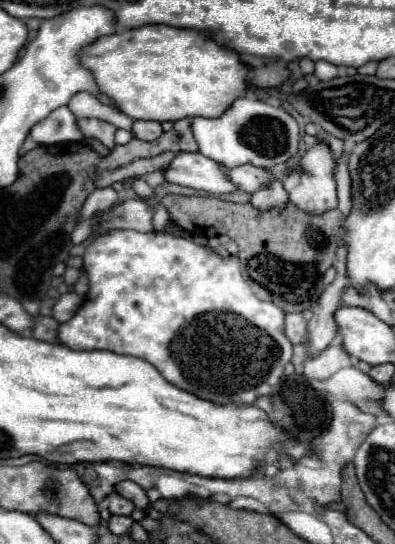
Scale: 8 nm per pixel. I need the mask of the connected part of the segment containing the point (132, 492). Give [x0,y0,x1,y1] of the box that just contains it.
[114,480,148,510]

